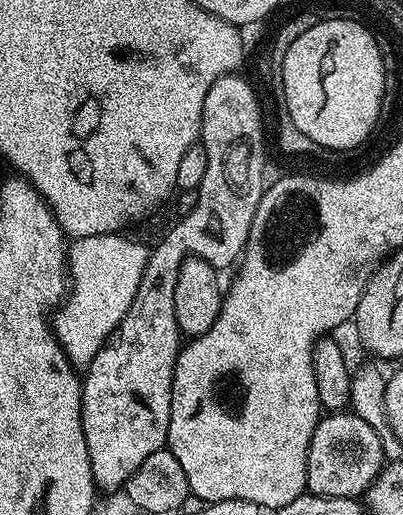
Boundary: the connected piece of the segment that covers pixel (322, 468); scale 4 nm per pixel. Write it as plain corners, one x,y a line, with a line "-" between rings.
350,409
332,411
320,418
317,429
313,429
313,441
309,441
307,458
307,491
313,495
353,499
362,496
373,485
379,472
385,466
381,437
373,431
372,425
363,421

